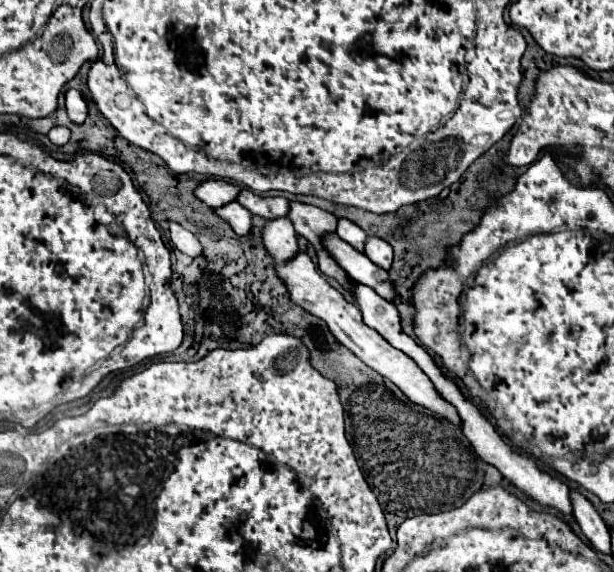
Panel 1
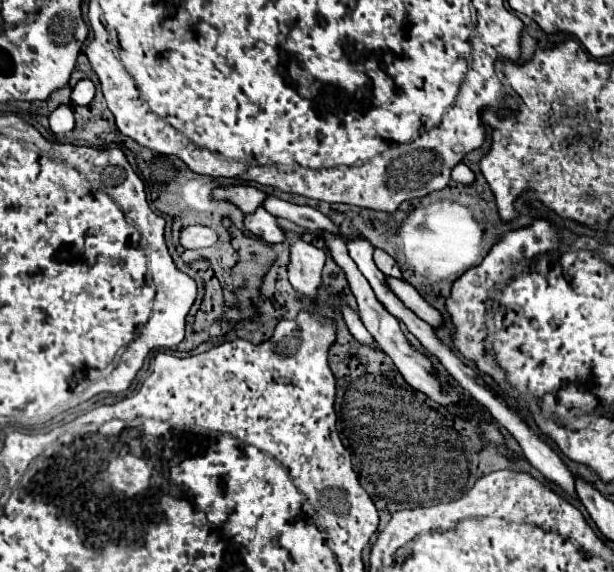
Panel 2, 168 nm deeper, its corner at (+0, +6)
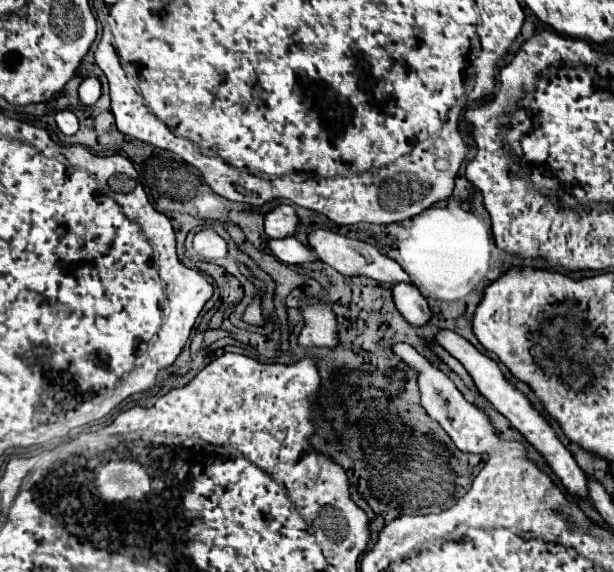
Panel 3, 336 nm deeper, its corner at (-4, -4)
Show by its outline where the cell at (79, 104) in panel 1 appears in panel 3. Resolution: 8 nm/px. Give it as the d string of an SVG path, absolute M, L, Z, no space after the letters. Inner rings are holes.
M90 76L90 78L86 78L82 84L80 84L80 102L84 104L84 106L92 106L92 104L96 104L98 102L98 98L100 98L100 82L98 82L98 78L94 78L94 76Z

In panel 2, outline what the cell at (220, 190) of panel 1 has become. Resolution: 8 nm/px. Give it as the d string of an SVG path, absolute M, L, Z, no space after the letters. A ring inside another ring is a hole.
M222 186L222 188L214 190L214 198L228 200L228 202L236 204L244 214L252 214L252 212L256 212L256 208L260 208L264 204L268 194L258 188L252 188L252 186Z

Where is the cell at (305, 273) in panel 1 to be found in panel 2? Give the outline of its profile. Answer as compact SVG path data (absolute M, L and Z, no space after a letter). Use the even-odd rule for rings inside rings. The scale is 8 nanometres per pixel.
M346 306L342 312L344 312L344 320L346 320L346 326L350 328L352 336L354 336L358 342L364 342L364 344L372 344L372 346L376 346L376 342L372 340L370 332L364 328L360 316L358 316L350 306Z

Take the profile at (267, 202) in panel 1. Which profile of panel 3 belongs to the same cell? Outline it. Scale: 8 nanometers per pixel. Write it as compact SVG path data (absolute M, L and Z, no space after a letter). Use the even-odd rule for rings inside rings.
M312 228L312 230L308 232L308 242L310 242L312 250L318 254L318 258L320 258L322 262L326 262L328 266L336 268L340 274L346 274L346 276L364 274L364 276L376 280L378 284L410 282L408 274L406 274L392 258L380 254L372 244L366 244L366 242L360 242L360 240L354 240L354 238L342 236L342 234L332 232L332 230L324 230L324 228Z

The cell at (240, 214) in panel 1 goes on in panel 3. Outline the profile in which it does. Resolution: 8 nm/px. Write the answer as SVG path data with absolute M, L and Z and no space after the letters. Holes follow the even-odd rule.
M294 236L268 238L268 248L284 264L304 264L304 262L316 260L316 254L306 246L302 246Z

